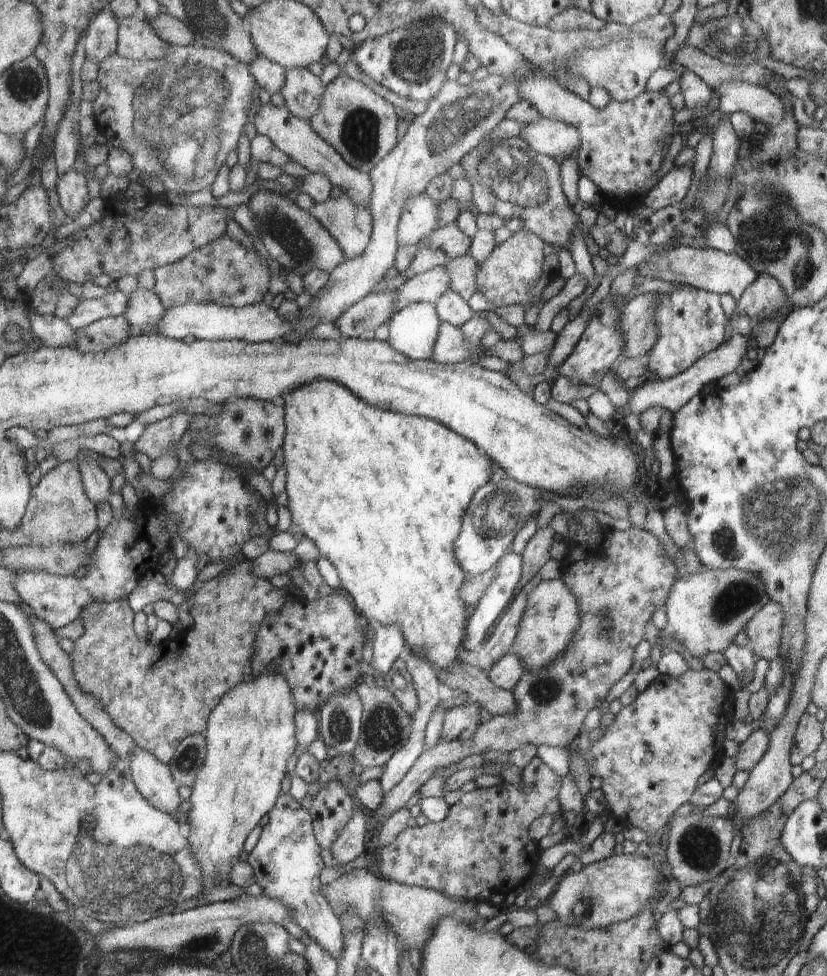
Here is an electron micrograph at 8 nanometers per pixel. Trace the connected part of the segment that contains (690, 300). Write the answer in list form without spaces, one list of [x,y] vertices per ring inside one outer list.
[[[680,285],[670,294],[664,293],[660,296],[663,296],[663,302],[655,310],[660,332],[655,346],[649,352],[647,370],[658,380],[665,381],[686,371],[707,352],[720,347],[728,318],[723,311],[720,295],[704,289]]]

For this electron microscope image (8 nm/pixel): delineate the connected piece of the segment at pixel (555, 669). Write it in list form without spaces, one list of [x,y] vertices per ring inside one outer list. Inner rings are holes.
[[[580,509],[577,517],[567,523],[567,535],[562,542],[566,546],[562,557],[563,571],[561,579],[575,594],[580,604],[580,616],[582,626],[578,630],[576,640],[560,655],[554,663],[548,663],[547,667],[538,670],[528,669],[519,680],[513,690],[516,708],[513,713],[507,715],[486,716],[476,726],[474,734],[469,741],[454,739],[450,742],[438,741],[433,747],[428,747],[416,759],[412,768],[404,775],[404,778],[384,797],[380,808],[370,814],[374,821],[387,820],[393,812],[400,810],[406,802],[420,790],[420,787],[438,770],[444,770],[447,766],[457,763],[472,754],[480,754],[490,750],[510,752],[524,744],[541,744],[558,746],[562,748],[572,743],[578,737],[578,732],[584,724],[584,716],[596,708],[606,696],[608,690],[630,670],[634,650],[644,640],[644,628],[648,626],[655,610],[664,608],[666,599],[670,594],[672,583],[677,579],[677,568],[674,561],[668,557],[662,543],[646,529],[630,527],[627,530],[609,528],[601,524],[594,516],[591,509]]]

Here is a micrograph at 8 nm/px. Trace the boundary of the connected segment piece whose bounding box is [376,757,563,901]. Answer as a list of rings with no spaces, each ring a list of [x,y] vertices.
[[[534,757],[522,769],[524,788],[503,782],[500,786],[482,787],[465,793],[456,805],[450,806],[448,816],[440,822],[428,822],[419,827],[407,827],[388,846],[382,848],[376,871],[384,879],[411,887],[432,889],[446,896],[480,900],[484,890],[514,895],[534,874],[544,843],[528,838],[526,830],[532,820],[542,814],[563,813],[559,801],[563,778],[552,771],[540,757]]]

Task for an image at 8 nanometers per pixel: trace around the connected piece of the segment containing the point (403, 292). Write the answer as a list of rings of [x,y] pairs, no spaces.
[[[447,266],[434,267],[406,279],[404,284],[394,291],[393,310],[399,311],[418,301],[436,304],[446,289],[450,289]]]

